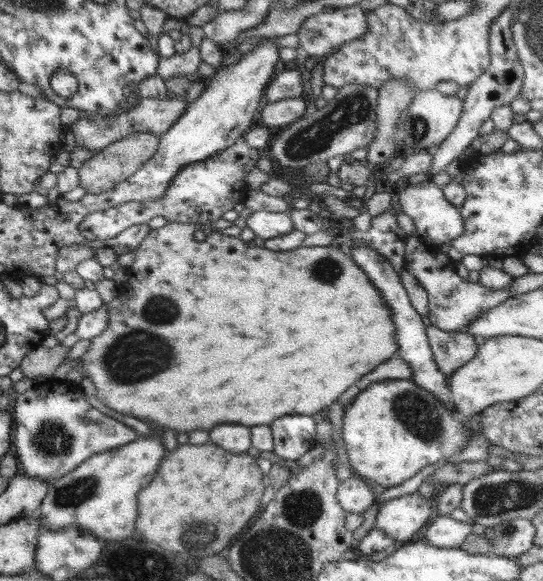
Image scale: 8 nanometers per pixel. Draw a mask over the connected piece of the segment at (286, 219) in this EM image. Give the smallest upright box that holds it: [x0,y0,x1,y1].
[246,210,295,240]

